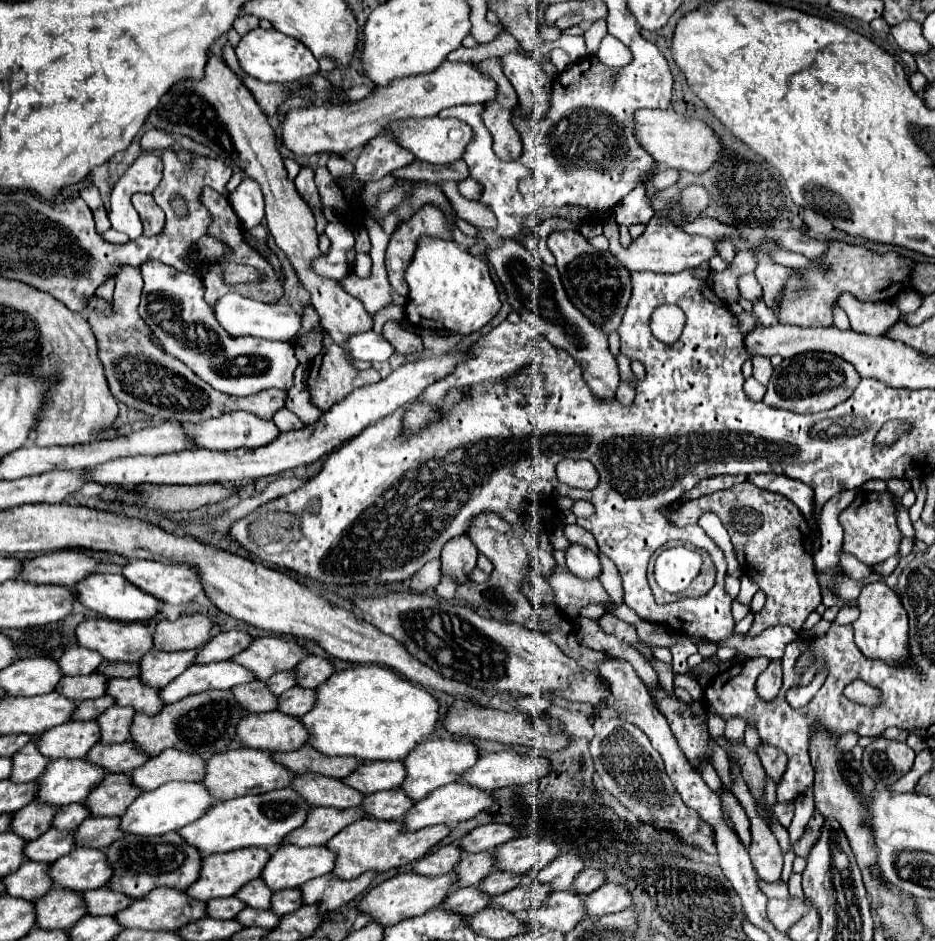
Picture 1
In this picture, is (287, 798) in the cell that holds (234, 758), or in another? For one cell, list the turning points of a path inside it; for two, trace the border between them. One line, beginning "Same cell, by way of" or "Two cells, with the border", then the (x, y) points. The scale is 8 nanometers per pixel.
Two cells, with the border (216, 802), (223, 802), (226, 800), (236, 799), (237, 797), (244, 797), (245, 795), (263, 794), (269, 791), (279, 790), (289, 786)

